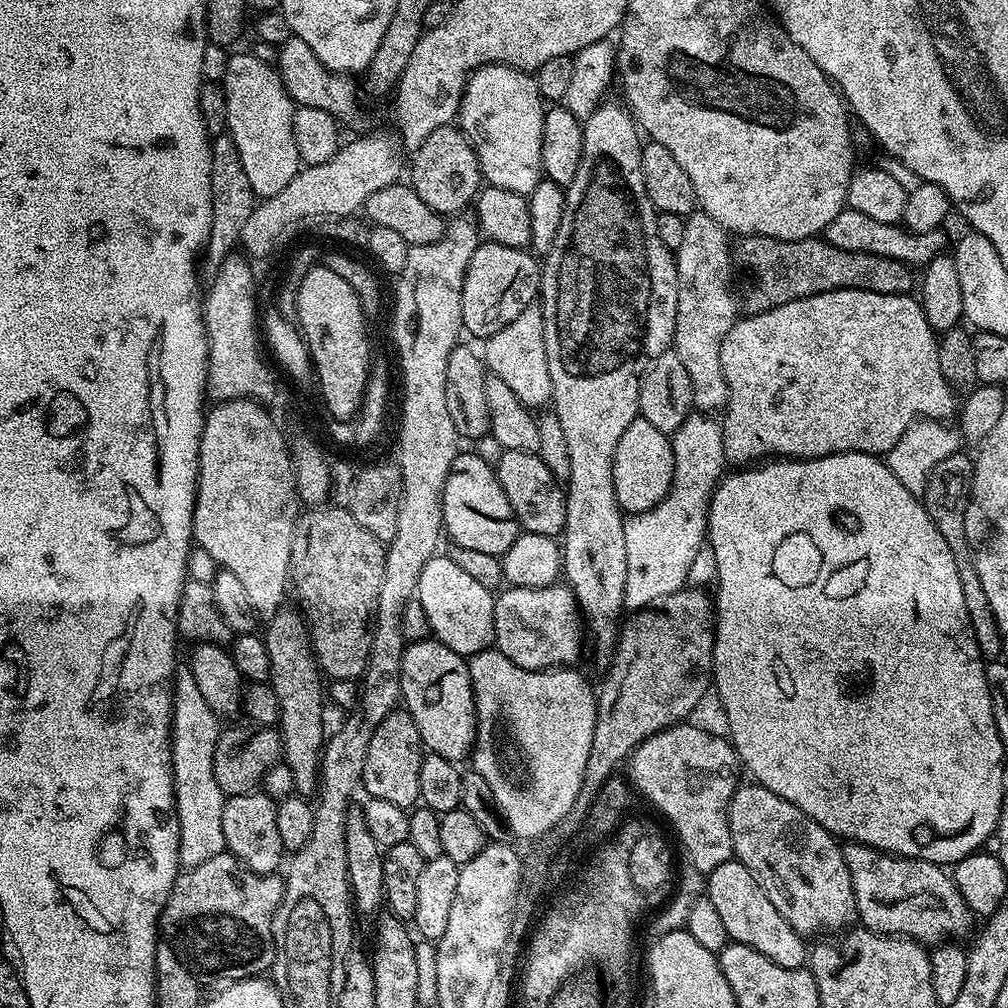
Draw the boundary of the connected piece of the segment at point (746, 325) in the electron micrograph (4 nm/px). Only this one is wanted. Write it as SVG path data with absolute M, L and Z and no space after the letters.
M839 288L833 292L823 292L807 296L794 302L786 302L765 312L753 312L737 319L736 324L722 338L720 361L722 374L728 387L728 406L726 417L722 420L725 458L729 465L748 466L765 458L791 458L794 460L813 460L823 456L833 456L839 452L861 452L871 456L883 457L906 434L914 421L921 418L948 422L957 415L958 396L944 376L938 362L938 336L926 320L923 306L915 295L874 294L870 290Z

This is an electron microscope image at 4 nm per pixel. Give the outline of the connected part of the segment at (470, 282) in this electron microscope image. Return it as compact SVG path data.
M481 242L470 258L466 278L462 286L463 331L472 336L487 338L494 335L502 326L514 322L522 310L537 299L540 291L541 265L531 251L502 246L491 242Z

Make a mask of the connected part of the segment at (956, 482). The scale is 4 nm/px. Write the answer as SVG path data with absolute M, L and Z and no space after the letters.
M961 450L950 454L950 458L938 462L938 466L934 466L922 497L922 503L926 511L930 514L934 526L938 526L938 534L942 534L942 538L946 538L946 546L950 546L950 550L954 554L956 565L958 566L958 574L962 578L962 594L966 594L966 610L972 623L974 638L978 642L978 650L985 661L991 662L997 659L1002 653L1002 638L998 630L998 622L990 610L990 602L986 602L986 590L982 590L982 582L978 582L978 570L976 569L973 557L970 555L970 544L968 548L968 524L970 526L968 501L972 495L972 466L974 460L971 455L967 456L966 452Z

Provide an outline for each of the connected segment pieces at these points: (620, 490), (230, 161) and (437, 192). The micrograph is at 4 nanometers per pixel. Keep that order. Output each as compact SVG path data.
M639 418L630 422L622 438L618 438L618 450L614 450L614 494L620 511L640 513L662 503L671 490L675 468L676 458L669 433Z
M219 135L211 141L212 145L212 173L210 186L212 187L212 221L208 243L202 252L202 272L205 277L215 276L220 269L220 263L227 256L233 255L239 245L242 226L246 226L246 218L250 218L258 200L252 191L250 181L246 178L246 170L242 170L242 162L238 158L238 150L234 146L231 136Z
M447 124L434 130L434 134L430 134L430 138L422 142L422 146L414 149L411 156L411 188L417 192L418 197L422 198L422 202L430 210L441 214L447 214L447 212L460 214L463 213L460 211L467 204L469 207L475 201L482 187L480 163L472 148L472 143L468 141L468 137L460 131L459 127Z

